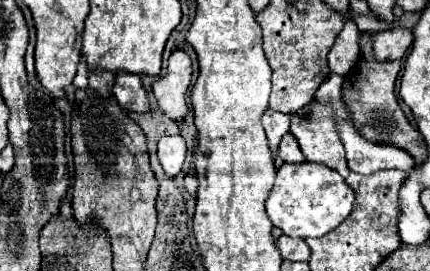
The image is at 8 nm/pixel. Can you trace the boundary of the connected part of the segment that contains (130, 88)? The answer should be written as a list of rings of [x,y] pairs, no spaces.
[[[118,71],[112,91],[114,91],[120,107],[124,107],[124,109],[130,109],[136,113],[146,113],[150,109],[146,91],[144,91],[140,77],[136,73]]]

